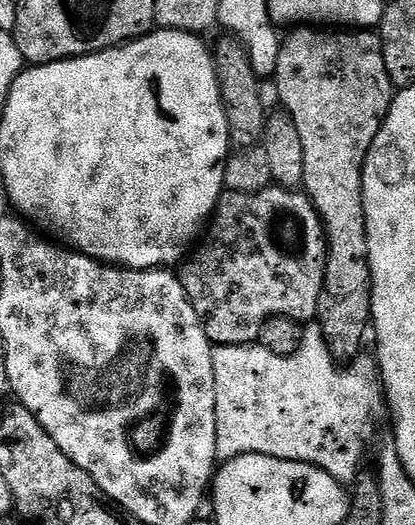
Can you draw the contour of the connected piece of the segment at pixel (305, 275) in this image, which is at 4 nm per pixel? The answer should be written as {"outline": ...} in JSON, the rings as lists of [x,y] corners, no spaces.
{"outline":[[[269,185],[254,193],[225,190],[206,228],[206,238],[179,268],[178,278],[192,298],[209,341],[225,347],[255,344],[266,324],[278,317],[292,319],[301,325],[311,324],[318,313],[327,264],[328,241],[324,237],[324,224],[311,199],[303,190]]]}

